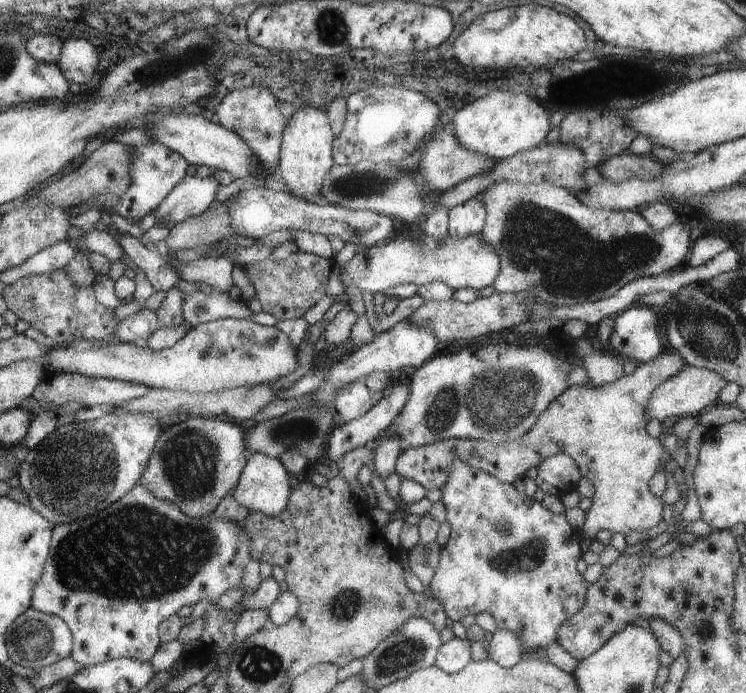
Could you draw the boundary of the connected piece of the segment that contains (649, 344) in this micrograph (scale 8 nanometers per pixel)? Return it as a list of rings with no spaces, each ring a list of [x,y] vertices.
[[[637,303],[631,305],[627,310],[617,312],[614,330],[612,330],[612,335],[607,342],[610,342],[610,346],[616,352],[628,356],[628,358],[631,358],[637,364],[652,360],[654,356],[661,354],[660,350],[662,350],[662,344],[660,344],[662,336],[658,334],[658,316],[660,314],[656,312],[655,306],[646,306]]]

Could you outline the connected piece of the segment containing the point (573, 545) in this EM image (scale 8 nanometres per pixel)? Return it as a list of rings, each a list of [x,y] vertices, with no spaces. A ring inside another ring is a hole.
[[[460,458],[452,460],[450,476],[440,490],[451,531],[448,542],[442,547],[439,566],[430,585],[433,598],[444,605],[452,621],[486,612],[496,620],[497,629],[516,632],[526,652],[546,649],[548,644],[556,641],[559,628],[566,620],[572,619],[584,607],[587,602],[586,588],[590,586],[576,570],[582,548],[565,514],[552,516],[542,502],[520,493],[517,484],[498,481]],[[502,520],[508,520],[512,526],[510,535],[504,536],[496,530]]]

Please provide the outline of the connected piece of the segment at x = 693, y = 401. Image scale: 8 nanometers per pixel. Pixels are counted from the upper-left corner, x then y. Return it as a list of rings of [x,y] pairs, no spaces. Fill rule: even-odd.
[[[686,365],[678,374],[668,379],[667,383],[660,384],[660,387],[652,392],[651,400],[644,404],[644,418],[648,423],[655,418],[663,422],[674,416],[697,416],[701,410],[717,403],[726,384],[727,381],[716,372]]]

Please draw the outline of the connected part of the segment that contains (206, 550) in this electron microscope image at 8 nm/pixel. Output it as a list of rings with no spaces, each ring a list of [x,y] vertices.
[[[137,484],[132,491],[116,503],[110,504],[104,508],[104,512],[96,512],[92,518],[84,518],[84,520],[74,520],[76,524],[58,524],[55,529],[55,535],[51,540],[50,555],[47,558],[44,574],[36,584],[34,594],[32,594],[32,609],[38,609],[40,612],[60,616],[66,621],[74,634],[74,650],[71,652],[71,658],[74,662],[78,662],[82,667],[90,667],[96,664],[106,662],[116,658],[128,657],[140,661],[148,661],[152,658],[160,646],[160,638],[158,638],[158,624],[163,623],[170,616],[176,615],[184,606],[192,606],[199,600],[211,601],[217,603],[220,596],[230,590],[237,589],[238,582],[242,578],[244,572],[244,564],[251,560],[250,556],[250,536],[244,530],[245,525],[242,522],[234,522],[234,520],[216,520],[212,514],[200,518],[188,517],[174,504],[174,502],[166,502],[166,500],[158,500],[148,488],[144,488]]]

